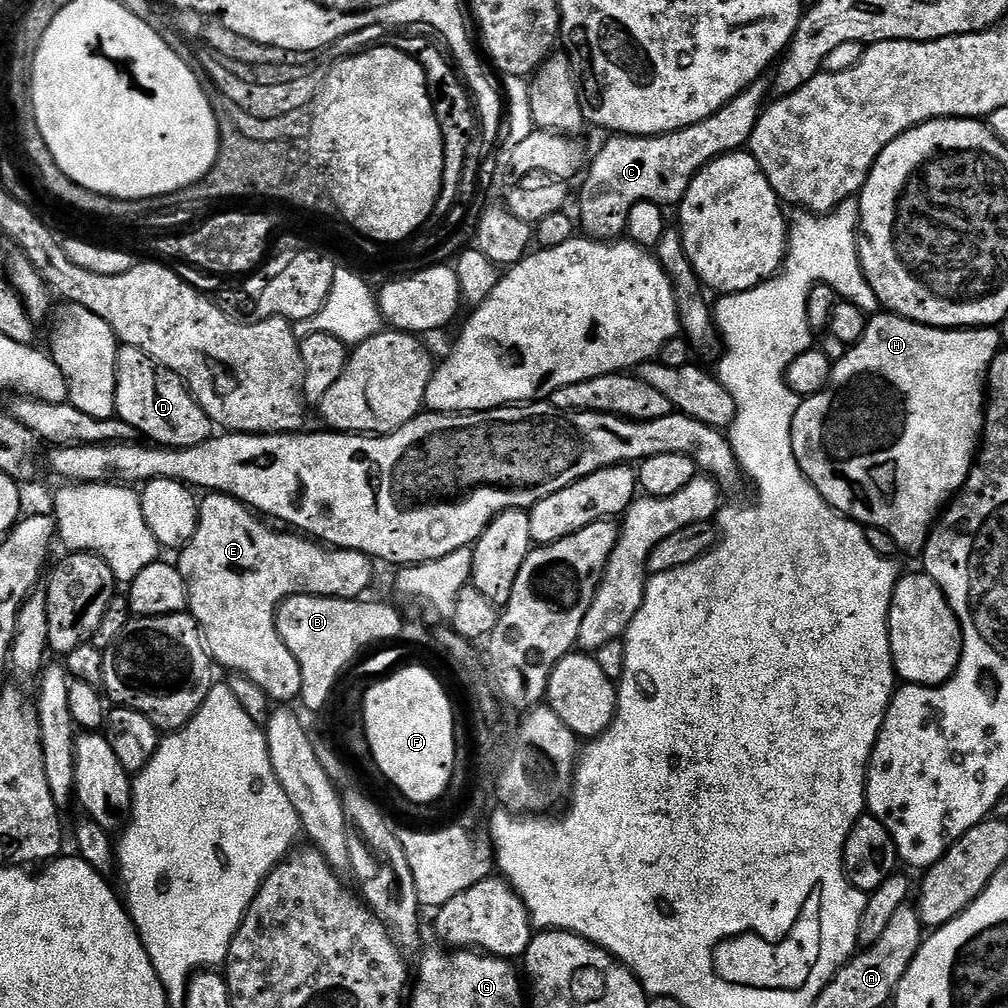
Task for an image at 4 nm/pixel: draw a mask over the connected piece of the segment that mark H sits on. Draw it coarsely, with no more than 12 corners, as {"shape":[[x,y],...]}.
{"shape":[[873,315],[801,399],[825,502],[919,557],[984,434],[992,326]]}

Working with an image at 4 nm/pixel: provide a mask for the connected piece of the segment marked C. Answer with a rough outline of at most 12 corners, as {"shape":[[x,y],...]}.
{"shape":[[752,84],[663,136],[609,135],[583,177],[579,231],[615,242],[647,200],[679,205],[711,160],[747,145]]}

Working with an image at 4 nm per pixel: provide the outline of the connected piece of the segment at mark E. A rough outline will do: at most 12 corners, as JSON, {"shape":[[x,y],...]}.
{"shape":[[208,494],[179,549],[208,655],[292,702],[292,596],[354,600],[372,557]]}

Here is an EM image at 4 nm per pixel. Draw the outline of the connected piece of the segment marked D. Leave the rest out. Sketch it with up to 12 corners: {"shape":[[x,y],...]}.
{"shape":[[142,350],[116,353],[116,416],[165,448],[212,421],[183,380]]}

